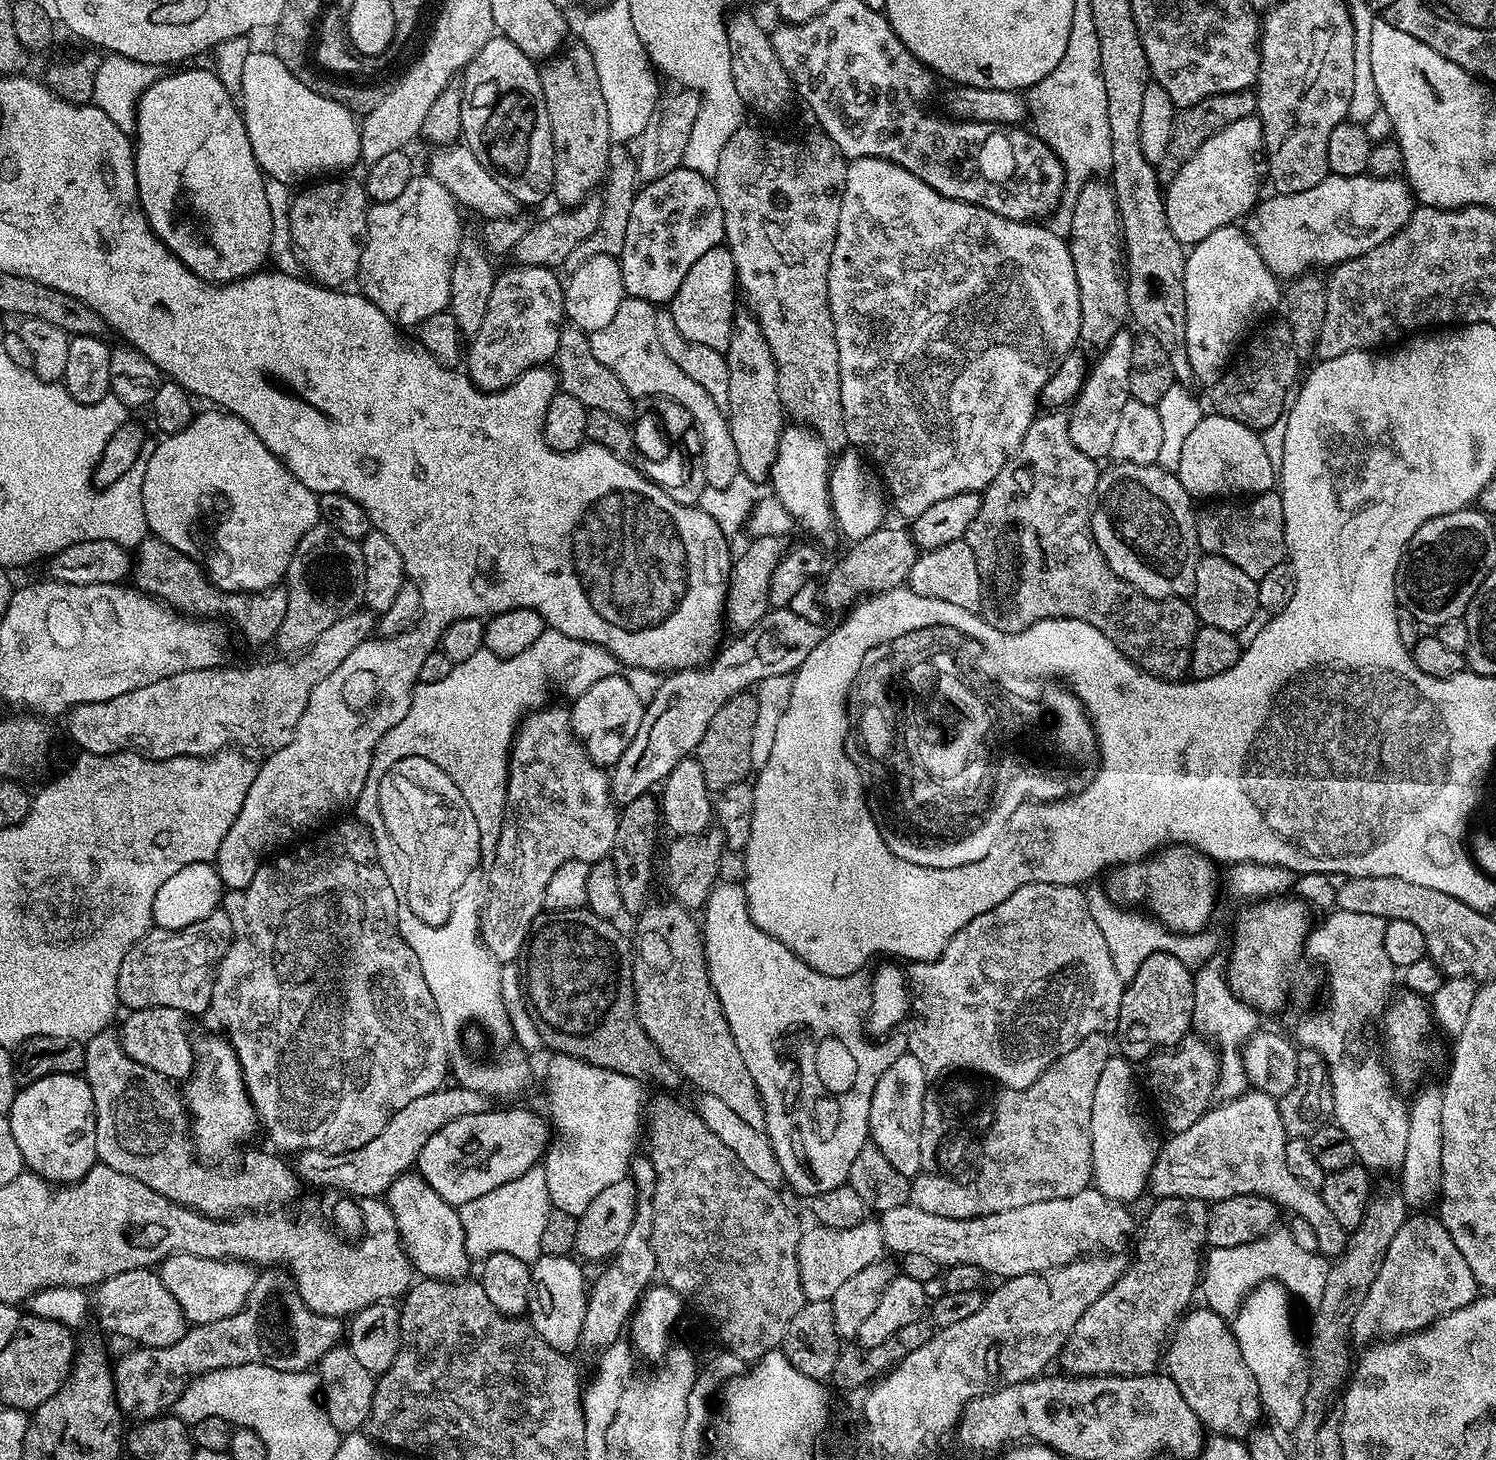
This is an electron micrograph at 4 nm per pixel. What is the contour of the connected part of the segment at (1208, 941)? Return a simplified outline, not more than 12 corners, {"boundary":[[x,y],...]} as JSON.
{"boundary":[[1107,887],[1083,889],[1090,915],[1125,982],[1152,954],[1193,970],[1221,951],[1212,930],[1171,932],[1117,904]]}

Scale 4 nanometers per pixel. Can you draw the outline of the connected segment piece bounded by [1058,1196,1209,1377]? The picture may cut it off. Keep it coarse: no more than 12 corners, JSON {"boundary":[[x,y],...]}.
{"boundary":[[1161,1196],[1087,1308],[1069,1377],[1155,1373],[1202,1279],[1209,1205]]}

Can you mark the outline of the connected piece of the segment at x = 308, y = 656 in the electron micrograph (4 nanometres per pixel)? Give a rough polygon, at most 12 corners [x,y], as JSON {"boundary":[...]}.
{"boundary":[[361,610],[305,652],[186,670],[77,704],[80,752],[271,754],[369,639]]}

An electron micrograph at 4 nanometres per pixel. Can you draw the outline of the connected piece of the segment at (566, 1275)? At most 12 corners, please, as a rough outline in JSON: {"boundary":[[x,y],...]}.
{"boundary":[[581,1261],[531,1265],[530,1323],[565,1354],[581,1347],[590,1291]]}

